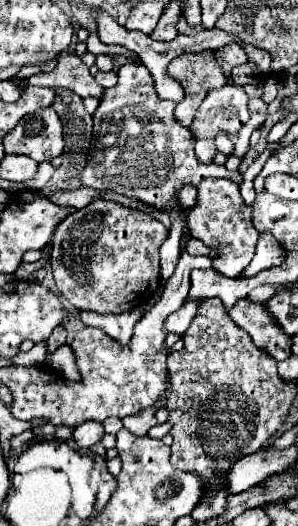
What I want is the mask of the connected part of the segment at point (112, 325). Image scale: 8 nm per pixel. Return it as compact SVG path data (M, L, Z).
M133 309L127 313L97 313L97 311L81 311L81 321L87 327L99 327L109 337L113 337L119 343L127 343L131 339L133 327L143 317L141 309Z

